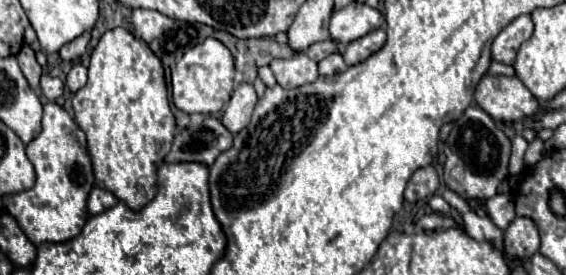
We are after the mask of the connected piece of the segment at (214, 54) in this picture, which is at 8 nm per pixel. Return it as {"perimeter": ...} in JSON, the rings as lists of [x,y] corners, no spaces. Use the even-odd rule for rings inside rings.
{"perimeter":[[[207,39],[189,49],[173,69],[171,75],[173,103],[177,109],[185,113],[205,113],[205,115],[219,113],[223,105],[231,99],[231,93],[233,93],[233,55],[217,39]]]}

